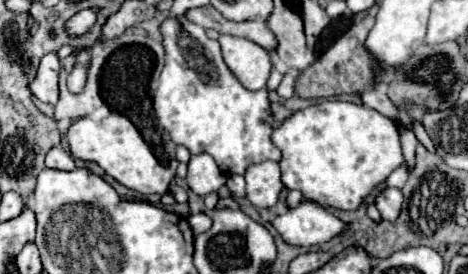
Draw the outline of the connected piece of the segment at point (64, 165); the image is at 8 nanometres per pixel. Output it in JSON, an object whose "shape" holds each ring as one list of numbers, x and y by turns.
{"shape":[[52,148,46,156,46,166,48,168,58,168,58,170,64,170,64,172,72,172,76,168,74,164,74,158,64,150,64,148]]}

